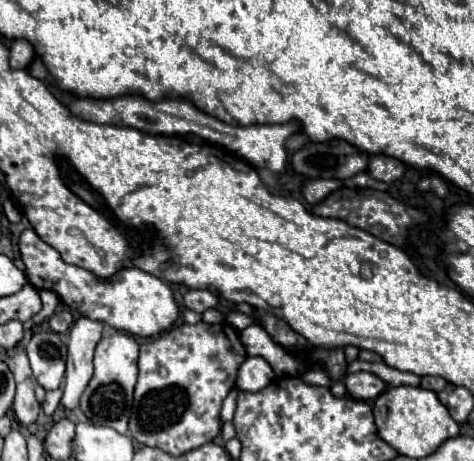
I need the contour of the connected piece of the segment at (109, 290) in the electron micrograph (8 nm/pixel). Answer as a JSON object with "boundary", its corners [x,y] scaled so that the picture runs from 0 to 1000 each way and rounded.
{"boundary":[[[55,497],[42,510],[42,549],[55,575],[55,601],[76,627],[118,631],[135,662],[152,666],[169,683],[207,692],[241,709],[245,718],[308,735],[350,718],[376,692],[376,666],[359,618],[308,588],[278,579],[278,584],[249,588],[241,601],[224,610],[207,605],[181,584],[135,570],[127,562],[127,549],[114,536],[97,531],[68,497]]]}

